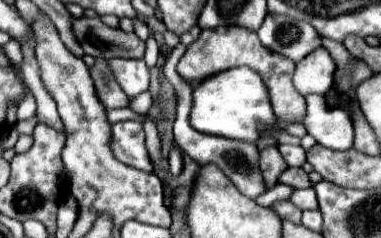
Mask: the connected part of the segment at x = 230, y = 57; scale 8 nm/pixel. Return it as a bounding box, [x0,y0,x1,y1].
[177,26,305,122]

